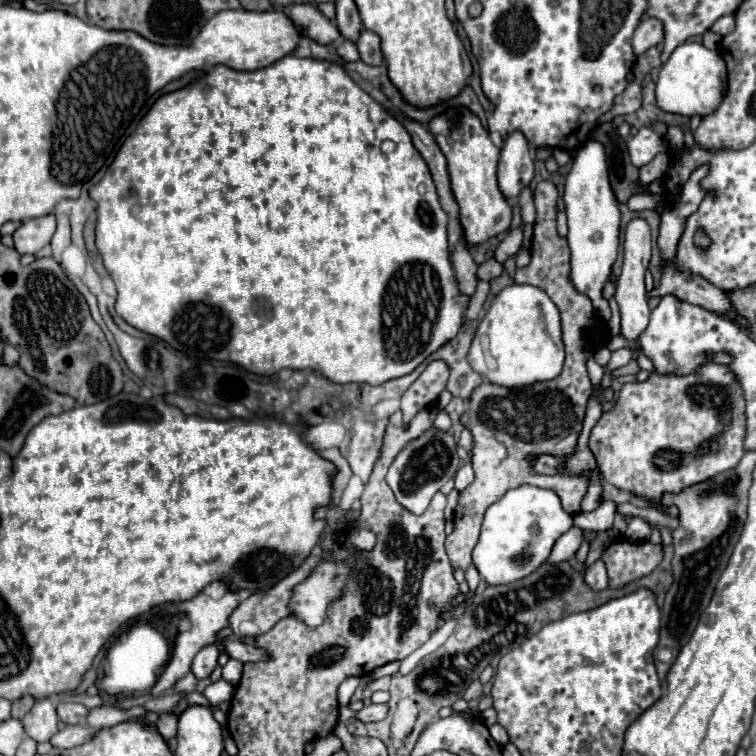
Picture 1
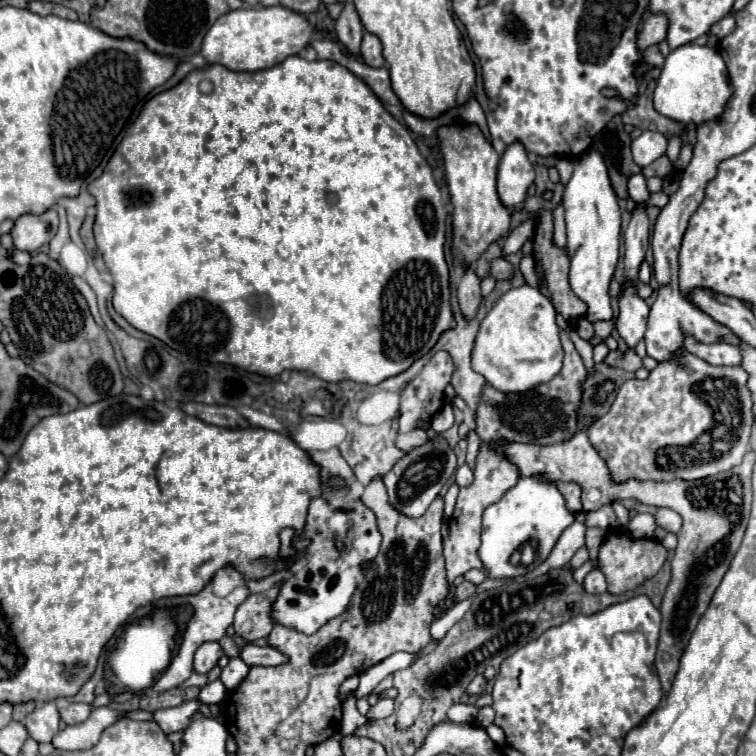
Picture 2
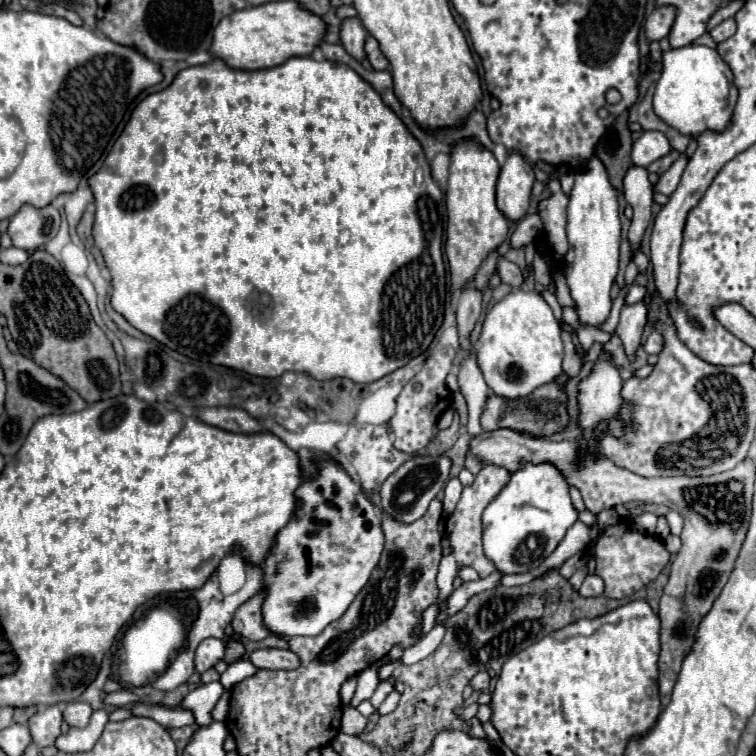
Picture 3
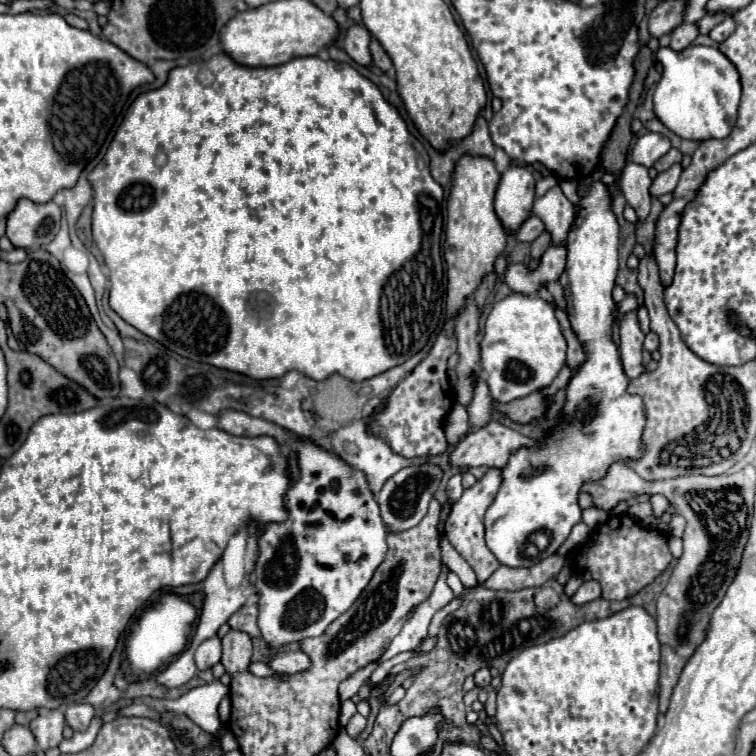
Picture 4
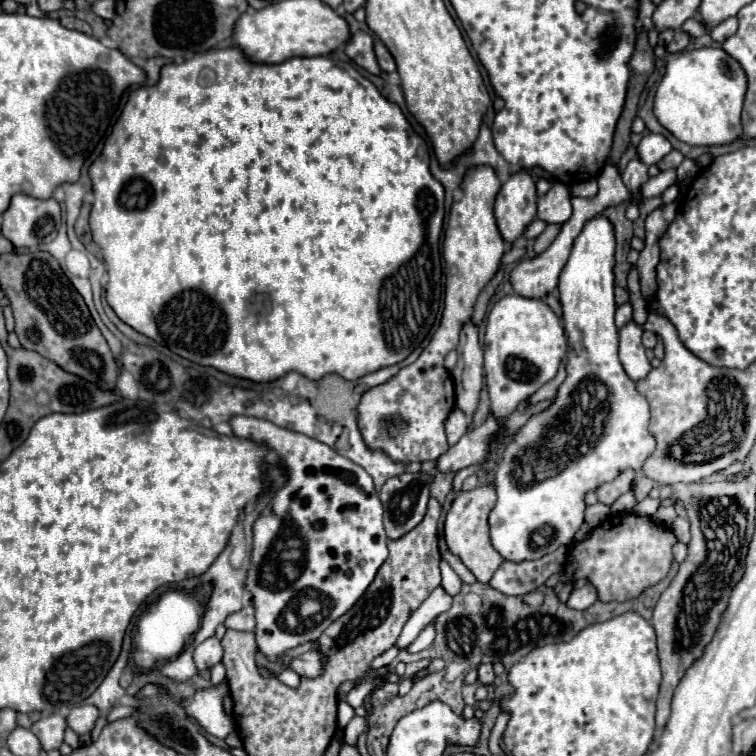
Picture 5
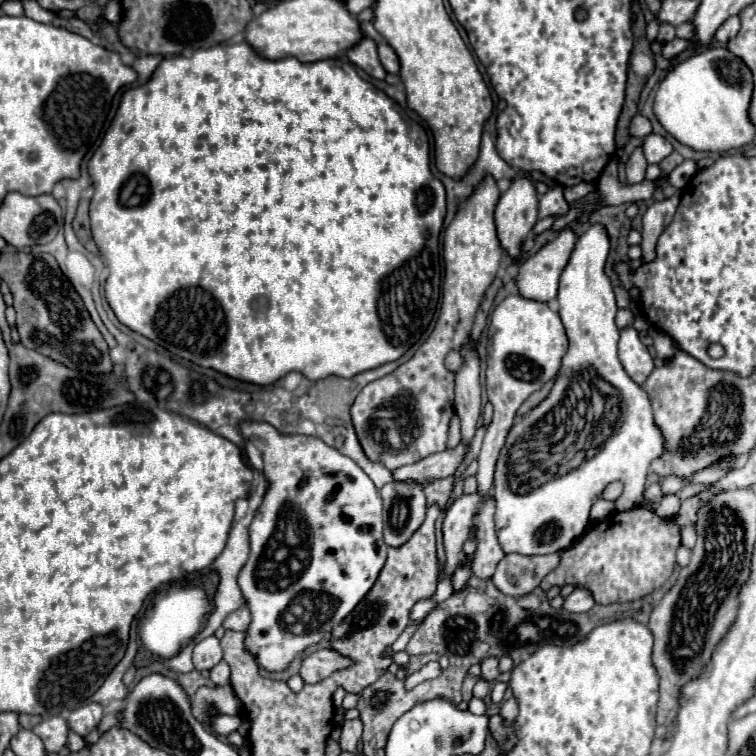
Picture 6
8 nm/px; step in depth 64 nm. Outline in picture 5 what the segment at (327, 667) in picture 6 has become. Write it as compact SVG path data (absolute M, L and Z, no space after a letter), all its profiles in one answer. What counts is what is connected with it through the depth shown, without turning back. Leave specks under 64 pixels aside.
M306 652L292 660L290 668L304 678L318 678L324 672L324 656L322 652Z

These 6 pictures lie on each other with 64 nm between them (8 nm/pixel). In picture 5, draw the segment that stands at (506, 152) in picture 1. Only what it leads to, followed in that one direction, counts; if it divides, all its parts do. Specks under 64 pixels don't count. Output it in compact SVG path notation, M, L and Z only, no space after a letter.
M516 172L500 188L494 204L494 216L504 242L512 244L524 234L536 218L536 186L528 172Z

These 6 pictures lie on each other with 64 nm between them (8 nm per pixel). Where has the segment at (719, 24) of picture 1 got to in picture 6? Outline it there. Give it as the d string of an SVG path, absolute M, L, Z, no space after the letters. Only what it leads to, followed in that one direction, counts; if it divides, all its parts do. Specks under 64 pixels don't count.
M732 16L732 18L728 18L720 28L718 28L718 32L716 32L716 40L720 42L720 44L726 44L730 38L734 38L736 34L738 34L738 30L740 30L740 18L738 16Z

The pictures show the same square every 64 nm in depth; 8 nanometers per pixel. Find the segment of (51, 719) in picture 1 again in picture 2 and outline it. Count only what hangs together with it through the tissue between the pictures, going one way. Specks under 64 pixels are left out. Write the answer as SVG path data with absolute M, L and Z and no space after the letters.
M54 702L40 704L32 714L26 716L24 724L28 728L30 738L34 738L38 744L52 742L60 724L60 714L58 714L56 704Z

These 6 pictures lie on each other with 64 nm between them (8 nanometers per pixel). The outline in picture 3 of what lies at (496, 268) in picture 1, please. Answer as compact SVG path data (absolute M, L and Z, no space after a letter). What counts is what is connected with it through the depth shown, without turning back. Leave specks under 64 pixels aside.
M506 258L498 260L498 272L500 272L502 282L510 284L512 288L520 288L524 284L524 276L522 276L522 270L518 268L518 264L508 262Z

